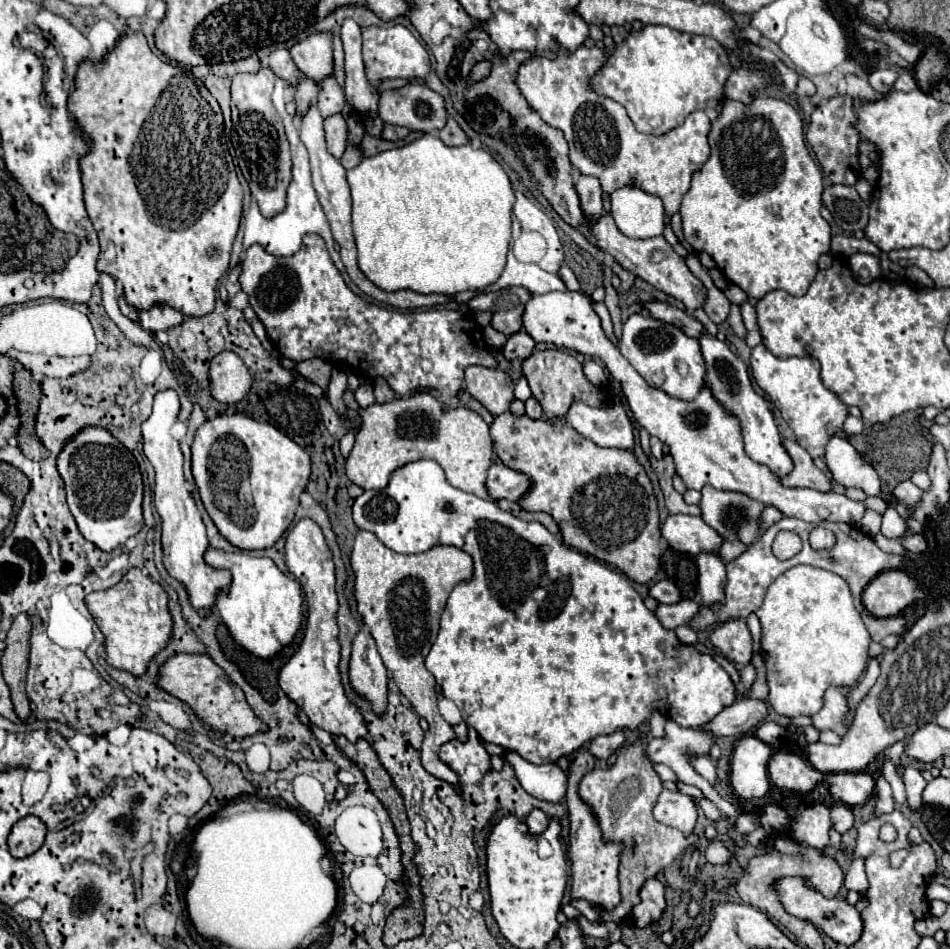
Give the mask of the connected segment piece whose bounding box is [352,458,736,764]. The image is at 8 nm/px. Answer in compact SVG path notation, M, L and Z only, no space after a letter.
M422 458L422 460L408 462L400 468L396 468L390 474L388 486L384 490L366 490L362 496L358 496L354 500L352 514L354 514L354 524L360 530L374 532L378 536L378 540L394 552L418 554L418 552L424 552L424 550L428 550L436 544L450 544L450 546L456 546L456 548L460 548L460 550L464 550L472 556L472 560L474 560L472 578L460 582L452 590L452 594L448 598L448 604L442 612L438 638L432 644L430 654L426 656L426 668L436 678L438 686L442 688L442 694L460 708L464 722L468 726L472 726L478 732L478 736L486 742L494 742L502 748L514 750L524 760L528 760L532 764L556 762L562 756L574 754L576 750L580 750L592 738L596 738L600 734L612 734L612 732L622 730L622 728L638 730L646 720L650 720L652 710L658 710L660 714L668 716L670 720L674 720L680 726L698 728L698 726L704 726L708 720L712 720L724 706L730 706L736 698L736 686L730 680L730 676L726 674L726 670L710 654L704 654L704 652L696 650L692 644L682 644L678 640L678 636L674 634L674 630L666 630L660 624L660 620L656 618L656 614L644 606L642 598L632 588L632 584L626 576L614 572L611 567L606 566L596 558L584 556L582 552L572 550L566 544L558 542L556 536L552 536L542 524L524 522L516 516L512 516L510 512L500 510L492 500L484 500L484 498L478 498L474 494L468 494L468 492L462 492L462 490L450 486L444 480L442 468L434 460L424 460Z

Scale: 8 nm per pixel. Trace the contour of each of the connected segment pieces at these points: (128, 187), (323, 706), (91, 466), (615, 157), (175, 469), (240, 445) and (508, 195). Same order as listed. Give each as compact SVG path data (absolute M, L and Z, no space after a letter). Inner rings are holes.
M142 32L124 34L118 38L114 48L102 58L102 60L84 60L78 66L76 72L76 84L74 92L68 98L68 112L72 120L76 122L76 128L80 134L84 134L90 140L88 152L80 158L80 172L82 172L82 184L84 184L84 202L88 216L94 224L94 230L98 232L100 240L100 258L98 258L98 272L106 272L114 276L124 286L126 302L138 310L150 310L152 306L166 304L186 316L204 316L214 310L216 300L216 282L218 278L228 270L230 262L230 250L232 242L238 232L240 216L242 216L242 186L236 178L232 156L228 154L228 148L224 146L224 120L218 102L212 98L212 94L196 80L192 74L188 74L180 66L172 66L152 54L152 50L146 44L146 38ZM178 76L178 84L172 84L172 80Z
M304 518L288 532L284 560L290 574L300 576L298 580L306 594L306 604L308 604L308 624L298 652L280 670L278 684L286 692L286 696L308 716L308 720L314 726L334 736L346 736L350 742L366 738L368 730L362 722L362 716L348 702L340 682L340 672L338 672L340 644L338 644L338 626L334 620L338 612L338 600L334 590L336 584L334 562L332 562L332 552L328 550L322 530L318 528L316 522Z
M84 426L64 444L58 454L58 472L66 486L68 506L76 524L86 540L96 544L100 550L114 550L124 546L130 536L142 528L142 476L136 458L120 442L100 426ZM100 462L100 464L98 464ZM88 470L94 470L90 474ZM90 480L90 482L88 482Z
M580 46L574 54L560 52L556 60L534 58L524 62L518 70L516 84L528 104L540 114L544 122L560 128L570 144L570 162L582 174L600 178L604 192L614 192L626 184L636 184L648 194L662 198L666 214L680 210L682 196L690 186L690 176L698 170L710 154L706 134L710 120L702 110L688 114L684 124L666 134L642 134L628 118L624 106L592 90L590 80L602 70L606 54L596 46Z
M164 390L154 396L154 410L150 418L142 424L142 442L144 454L156 470L156 488L154 488L154 504L162 518L162 550L164 550L164 566L168 574L184 584L188 592L188 600L200 614L208 614L214 608L216 598L220 592L228 594L230 588L230 572L228 570L214 570L204 562L204 552L208 548L206 526L202 516L186 490L186 480L182 474L182 452L178 442L172 438L172 424L176 422L176 414L180 410L178 394L174 390Z
M232 414L206 420L196 432L192 474L218 532L240 550L264 550L274 546L294 520L294 510L312 468L306 450L272 424Z
M424 134L422 138L402 146L402 148L392 148L384 150L376 156L364 158L356 168L348 170L348 184L352 190L352 232L358 248L358 268L364 272L364 276L376 284L384 292L394 292L394 290L414 290L418 294L458 294L462 290L484 290L486 286L494 284L506 262L506 252L508 252L508 242L512 234L512 206L514 206L514 192L510 186L510 180L502 166L492 158L490 152L478 148L474 150L470 144L466 146L456 146L450 148L442 144L442 140L436 134Z

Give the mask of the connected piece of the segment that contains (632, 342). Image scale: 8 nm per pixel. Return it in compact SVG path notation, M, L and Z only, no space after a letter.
M632 314L624 322L624 332L620 340L620 352L622 356L634 366L634 370L650 382L654 374L664 374L664 392L670 396L682 398L682 400L692 400L698 390L704 384L704 374L706 374L706 364L700 352L700 344L696 338L686 336L680 328L654 320L644 314Z

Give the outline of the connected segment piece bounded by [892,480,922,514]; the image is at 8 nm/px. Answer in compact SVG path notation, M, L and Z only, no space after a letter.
M904 480L904 482L900 482L900 484L894 488L892 496L894 496L898 502L902 502L904 506L908 506L908 510L910 510L910 514L912 514L912 512L914 512L914 510L912 510L912 504L922 498L922 490L920 490L918 486L914 486L910 480Z

